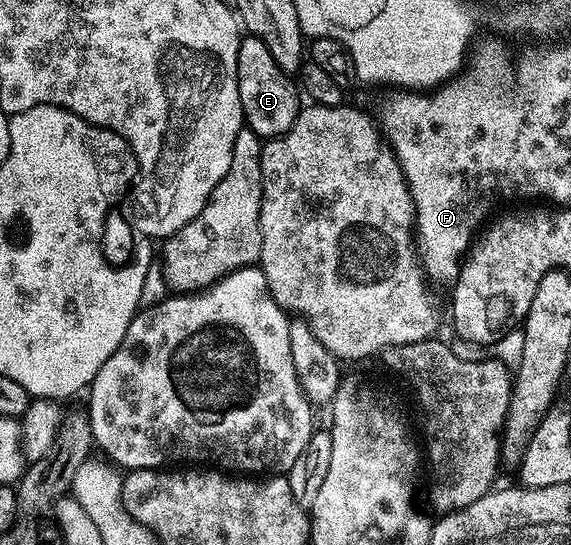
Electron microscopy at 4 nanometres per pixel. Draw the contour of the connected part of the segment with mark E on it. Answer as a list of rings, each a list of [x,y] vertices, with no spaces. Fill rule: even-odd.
[[[245,34],[241,38],[238,49],[238,97],[242,101],[245,124],[258,133],[261,140],[275,139],[277,135],[286,133],[290,125],[294,125],[296,114],[302,110],[302,102],[297,84],[295,87],[292,82],[285,71],[278,69],[278,61],[274,61],[270,49],[266,49],[258,37]]]

